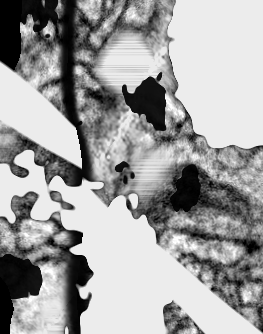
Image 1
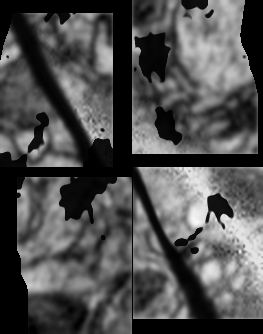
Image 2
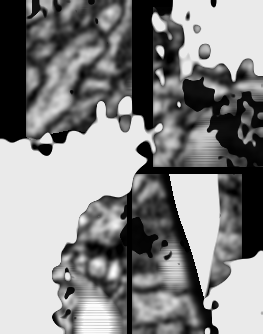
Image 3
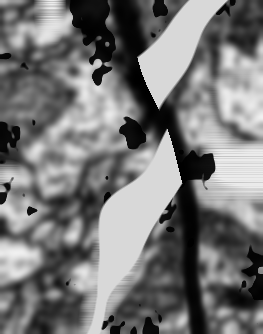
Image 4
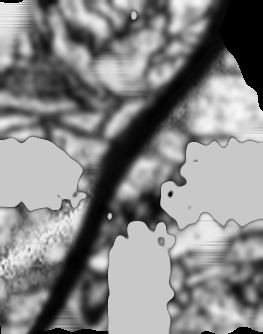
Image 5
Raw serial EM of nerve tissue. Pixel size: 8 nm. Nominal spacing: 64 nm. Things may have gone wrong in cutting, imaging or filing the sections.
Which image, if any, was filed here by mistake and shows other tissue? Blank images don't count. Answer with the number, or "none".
5

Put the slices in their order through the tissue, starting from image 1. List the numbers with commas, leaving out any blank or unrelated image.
1, 4, 3, 2

